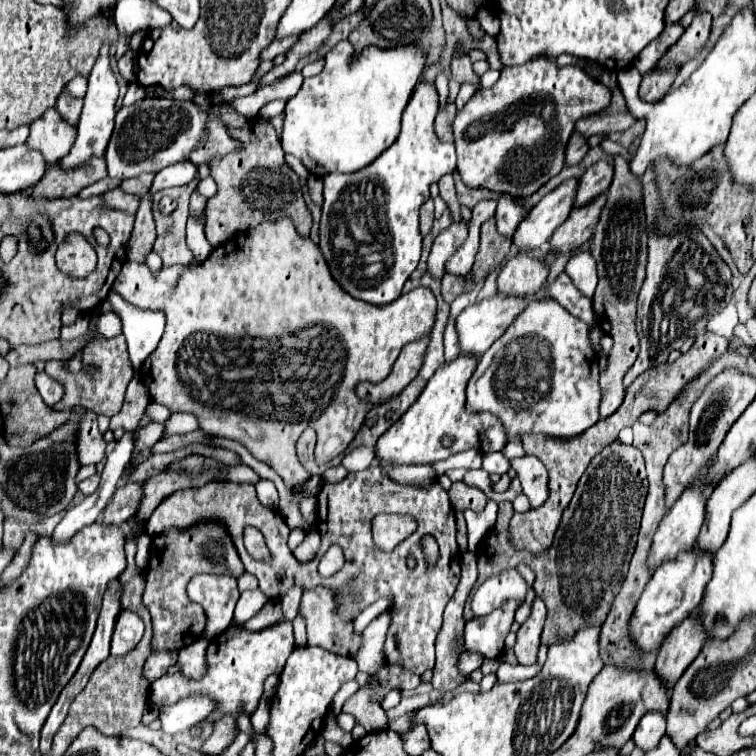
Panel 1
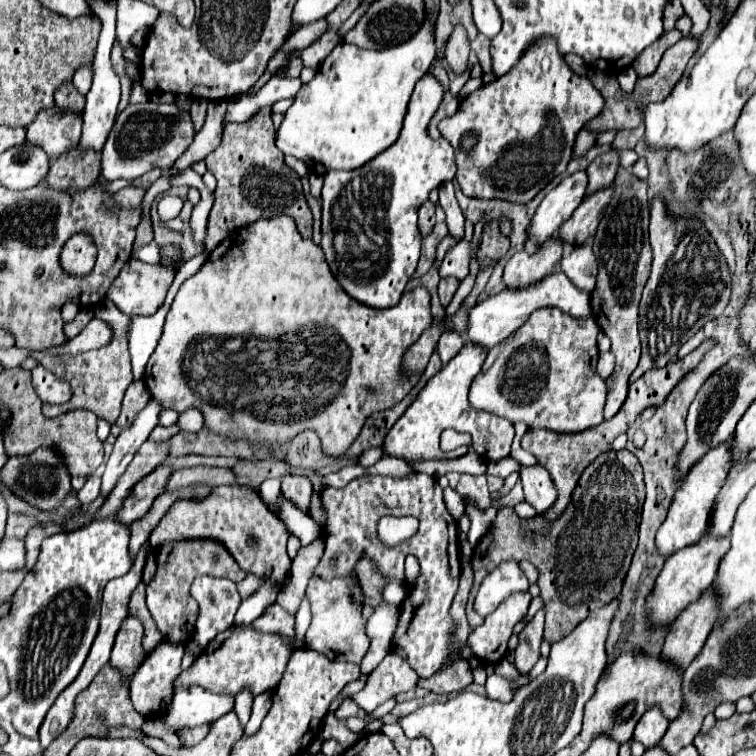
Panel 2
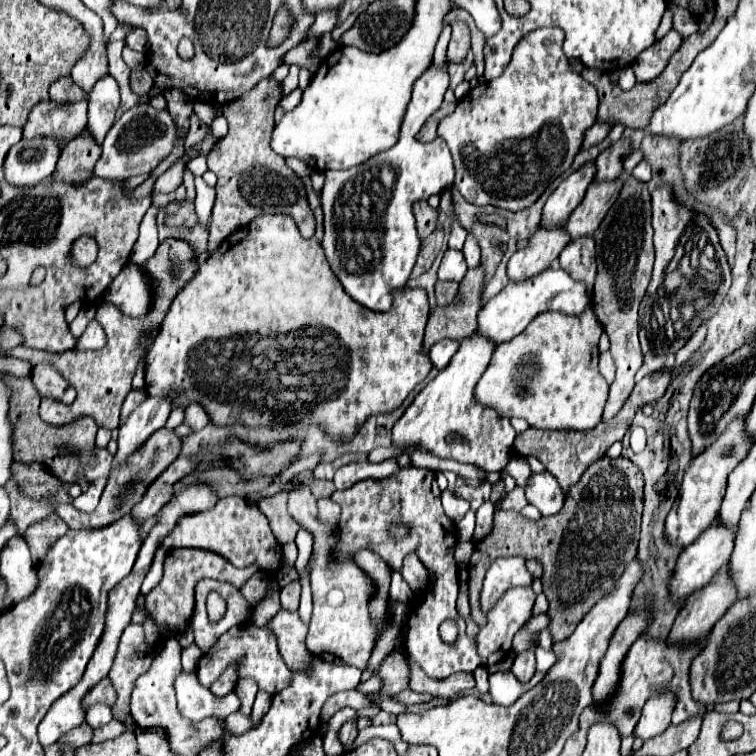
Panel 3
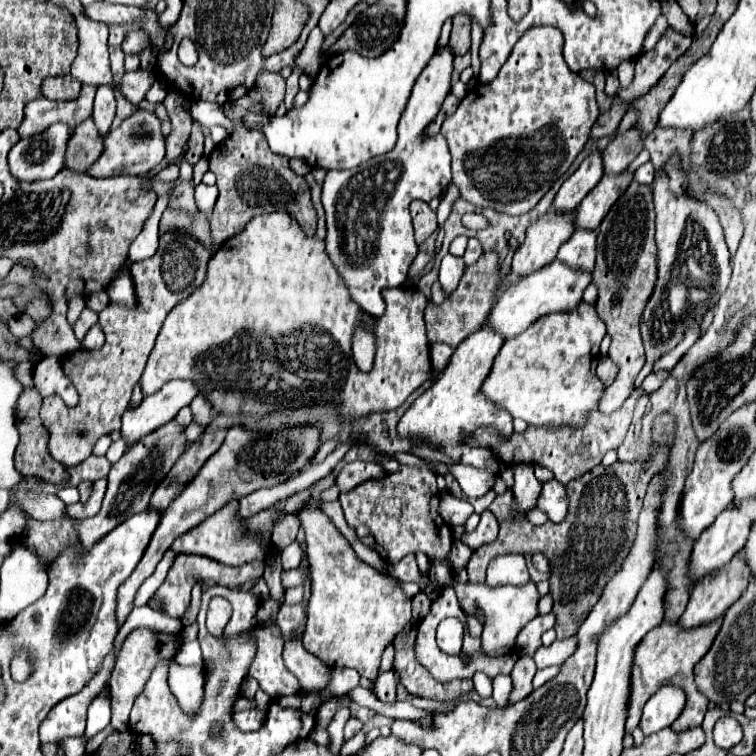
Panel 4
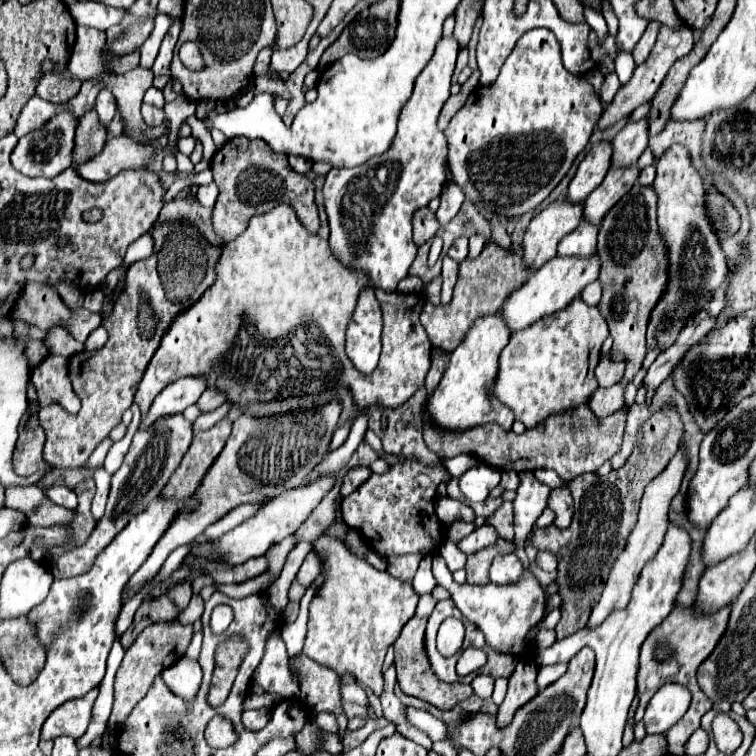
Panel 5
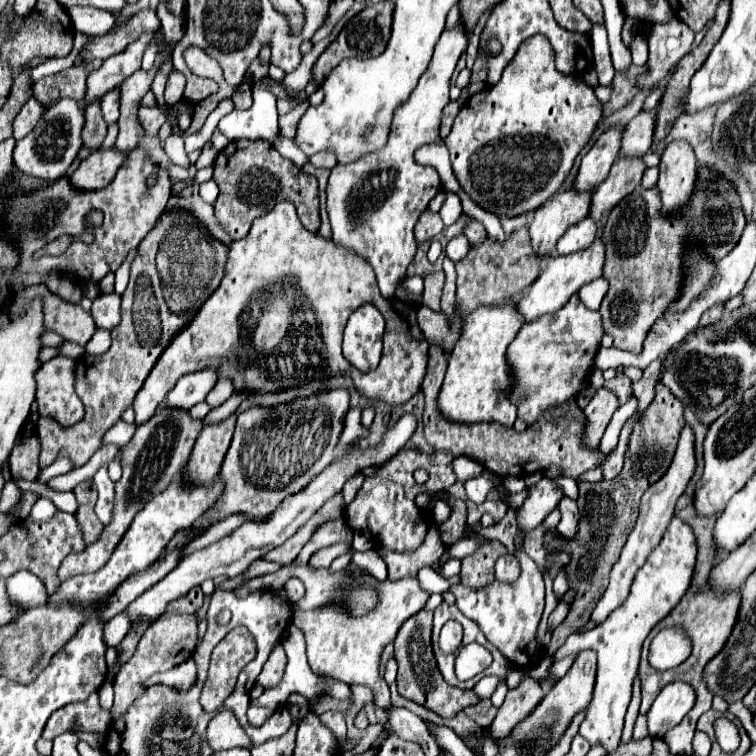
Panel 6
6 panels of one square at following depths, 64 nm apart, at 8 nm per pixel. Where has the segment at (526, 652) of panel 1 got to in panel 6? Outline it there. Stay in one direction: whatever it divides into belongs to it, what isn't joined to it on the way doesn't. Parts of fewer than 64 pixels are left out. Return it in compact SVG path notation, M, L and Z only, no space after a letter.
M520 668L520 672L524 678L516 688L508 690L504 704L498 708L498 714L490 726L492 736L498 740L504 738L512 726L516 726L526 716L526 712L532 712L532 708L544 698L540 684L530 676L530 670Z

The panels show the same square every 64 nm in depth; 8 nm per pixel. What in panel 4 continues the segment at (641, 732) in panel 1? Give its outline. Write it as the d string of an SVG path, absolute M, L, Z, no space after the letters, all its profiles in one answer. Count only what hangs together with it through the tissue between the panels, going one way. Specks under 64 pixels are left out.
M662 686L644 706L644 712L640 718L640 730L644 732L644 736L650 736L670 726L676 720L676 716L682 712L684 702L686 702L686 696L680 688Z

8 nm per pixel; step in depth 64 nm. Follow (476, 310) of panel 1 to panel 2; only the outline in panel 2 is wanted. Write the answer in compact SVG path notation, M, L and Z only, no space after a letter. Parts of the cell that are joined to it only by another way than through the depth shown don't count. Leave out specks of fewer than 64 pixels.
M558 270L534 286L528 286L524 290L504 288L500 294L494 294L494 296L486 298L484 302L478 302L476 306L472 306L468 310L468 318L466 318L466 338L468 338L468 342L482 346L484 350L490 350L496 344L500 344L502 340L506 340L506 336L510 336L516 328L520 328L520 324L524 324L526 316L532 314L532 310L542 308L542 306L556 306L574 318L590 318L592 316L590 294L576 288L568 280L568 276L564 276L564 272Z

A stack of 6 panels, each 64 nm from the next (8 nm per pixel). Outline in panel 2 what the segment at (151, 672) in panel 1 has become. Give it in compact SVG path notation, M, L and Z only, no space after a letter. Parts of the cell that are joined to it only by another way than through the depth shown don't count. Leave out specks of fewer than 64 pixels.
M160 642L134 674L132 700L136 710L146 718L168 710L173 697L172 684L182 671L183 653L183 644Z

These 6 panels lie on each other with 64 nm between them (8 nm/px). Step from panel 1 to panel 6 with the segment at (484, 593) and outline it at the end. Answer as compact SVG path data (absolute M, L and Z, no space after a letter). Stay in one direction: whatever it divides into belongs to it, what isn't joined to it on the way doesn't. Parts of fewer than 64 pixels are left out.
M514 554L500 556L494 566L494 576L498 582L514 582L520 576L520 564Z

